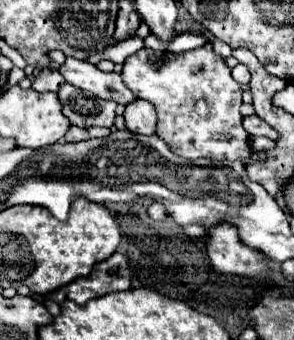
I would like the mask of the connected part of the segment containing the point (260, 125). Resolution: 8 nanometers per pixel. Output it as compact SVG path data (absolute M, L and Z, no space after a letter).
M249 116L243 120L243 126L245 130L251 134L251 136L267 136L271 140L277 140L277 130L273 130L271 126L267 126L267 122L263 122L259 116Z

